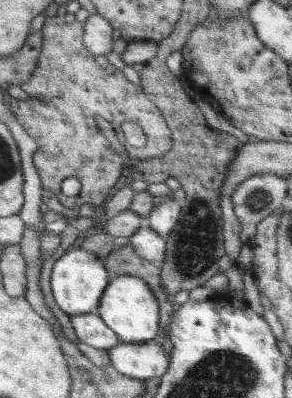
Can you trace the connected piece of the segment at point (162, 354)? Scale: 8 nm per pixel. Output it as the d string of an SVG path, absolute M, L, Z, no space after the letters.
M157 342L123 343L108 349L110 366L122 375L138 380L165 374L170 363L168 352Z

